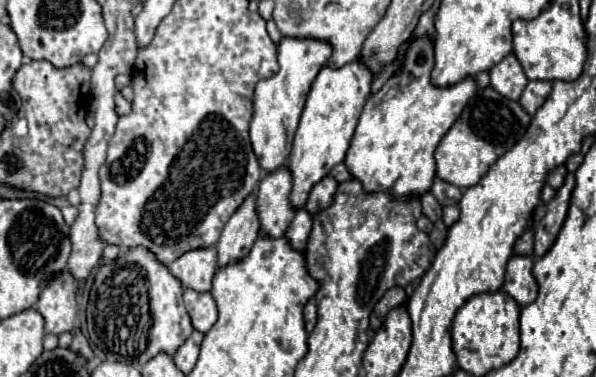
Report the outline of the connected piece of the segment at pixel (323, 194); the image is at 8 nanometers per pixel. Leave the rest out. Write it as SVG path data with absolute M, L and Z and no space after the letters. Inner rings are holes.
M327 175L323 181L319 181L319 183L311 189L305 209L315 215L315 213L319 213L319 209L325 209L327 205L331 205L337 185L339 185L339 183L337 183L331 175Z

